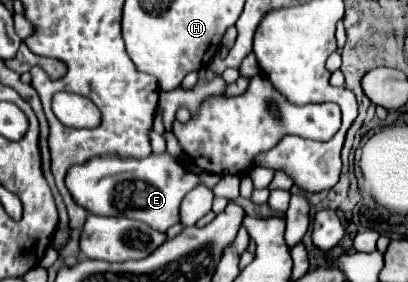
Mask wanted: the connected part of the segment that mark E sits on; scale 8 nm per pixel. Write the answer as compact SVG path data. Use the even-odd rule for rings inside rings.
M162 153L162 155L150 155L146 159L138 159L138 161L122 161L118 157L98 157L98 161L90 161L90 165L72 165L66 173L65 184L70 189L74 201L84 209L88 209L92 215L130 217L130 219L144 221L158 231L166 231L168 227L180 221L180 203L188 191L192 191L198 183L212 189L220 179L221 175L205 171L199 175L192 173L182 163L176 163L176 159L172 159L168 153Z

